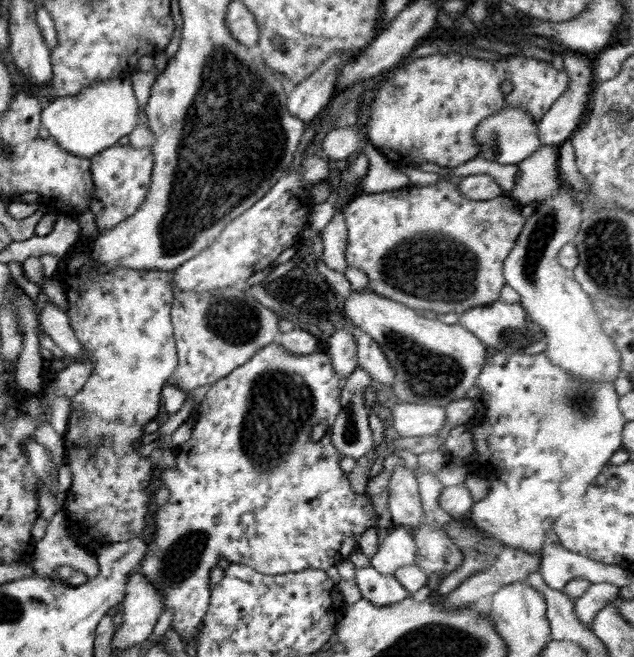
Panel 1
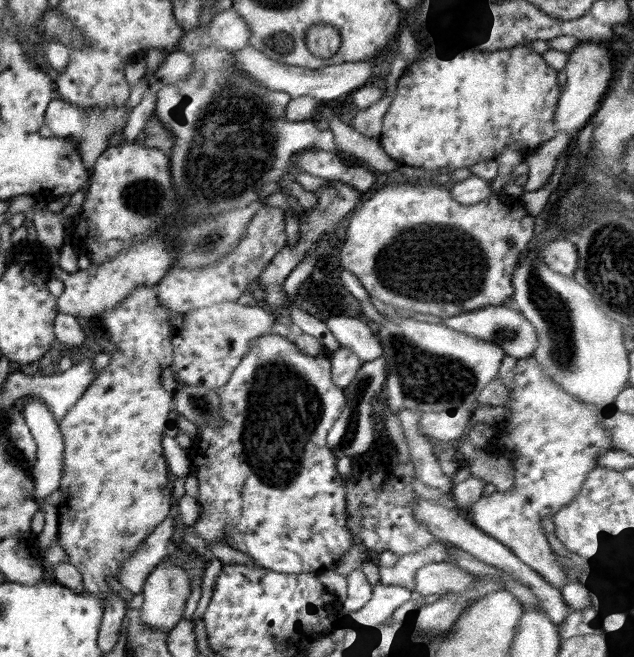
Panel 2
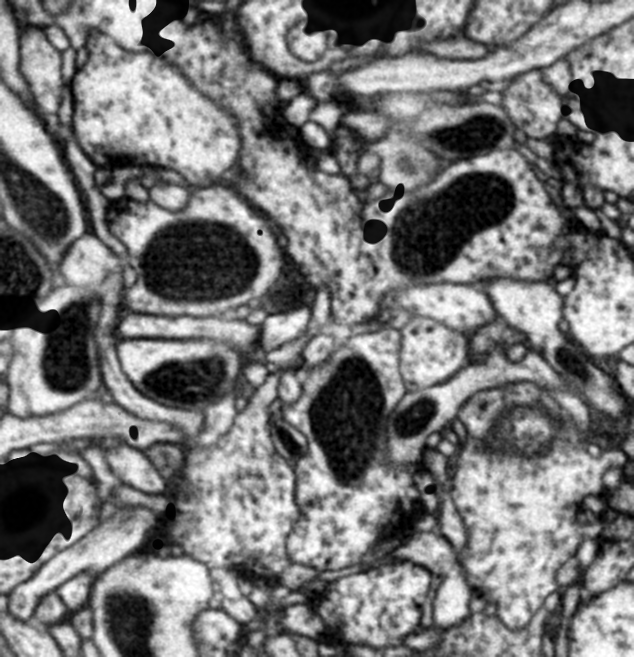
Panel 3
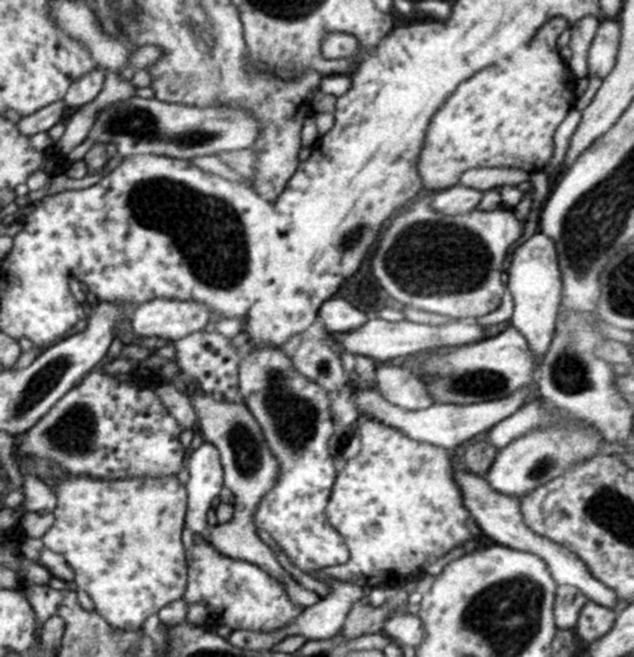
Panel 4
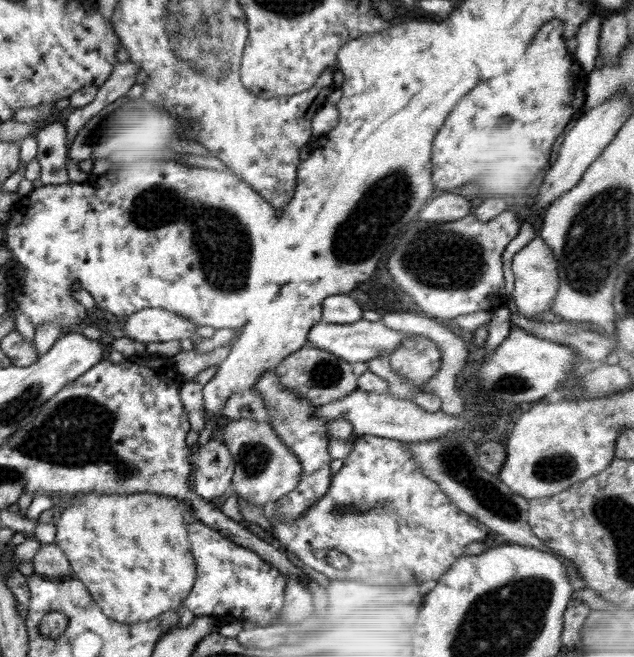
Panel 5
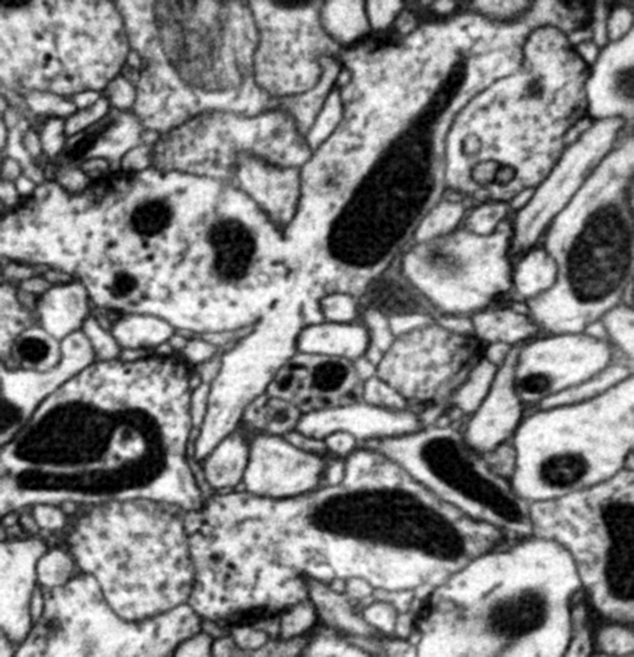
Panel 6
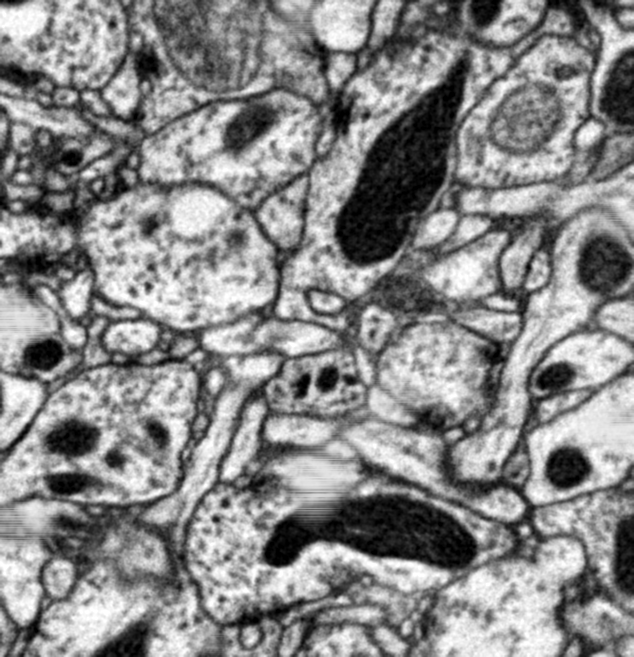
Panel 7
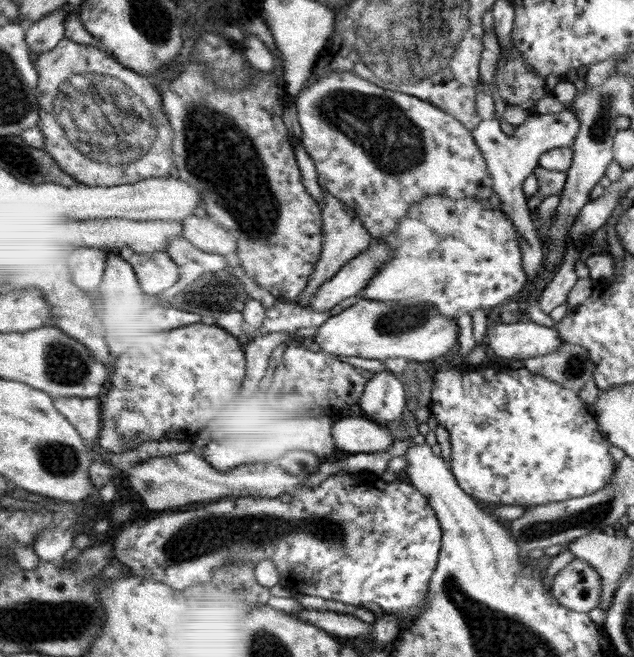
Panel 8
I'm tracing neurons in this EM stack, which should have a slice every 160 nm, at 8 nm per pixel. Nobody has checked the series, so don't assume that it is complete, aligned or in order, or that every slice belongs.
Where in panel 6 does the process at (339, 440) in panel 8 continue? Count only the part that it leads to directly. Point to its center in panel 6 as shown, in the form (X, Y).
(363, 421)

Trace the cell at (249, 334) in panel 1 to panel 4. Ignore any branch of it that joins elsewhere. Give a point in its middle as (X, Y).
(213, 360)

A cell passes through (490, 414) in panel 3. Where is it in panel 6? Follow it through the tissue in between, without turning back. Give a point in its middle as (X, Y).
(138, 550)

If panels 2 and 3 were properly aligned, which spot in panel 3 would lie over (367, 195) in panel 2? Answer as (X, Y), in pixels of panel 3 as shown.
(266, 195)

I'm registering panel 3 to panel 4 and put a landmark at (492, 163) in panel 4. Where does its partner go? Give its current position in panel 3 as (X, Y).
(141, 163)

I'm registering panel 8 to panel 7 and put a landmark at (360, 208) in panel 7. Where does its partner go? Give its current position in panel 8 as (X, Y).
(273, 208)

